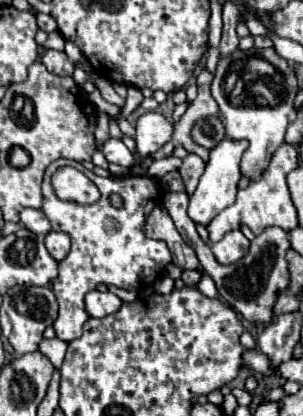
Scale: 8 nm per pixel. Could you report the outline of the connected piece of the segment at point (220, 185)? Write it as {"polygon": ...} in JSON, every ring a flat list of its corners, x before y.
{"polygon":[[225,138,211,150,207,168,205,168,203,176,199,178,199,186,197,186,195,194,191,196,191,202,187,208,187,214,195,224,207,226,223,208,233,204,233,198,237,196,237,184,241,180,239,162,241,162,241,154,245,152,245,146,247,146,247,142,233,142,233,140]]}

